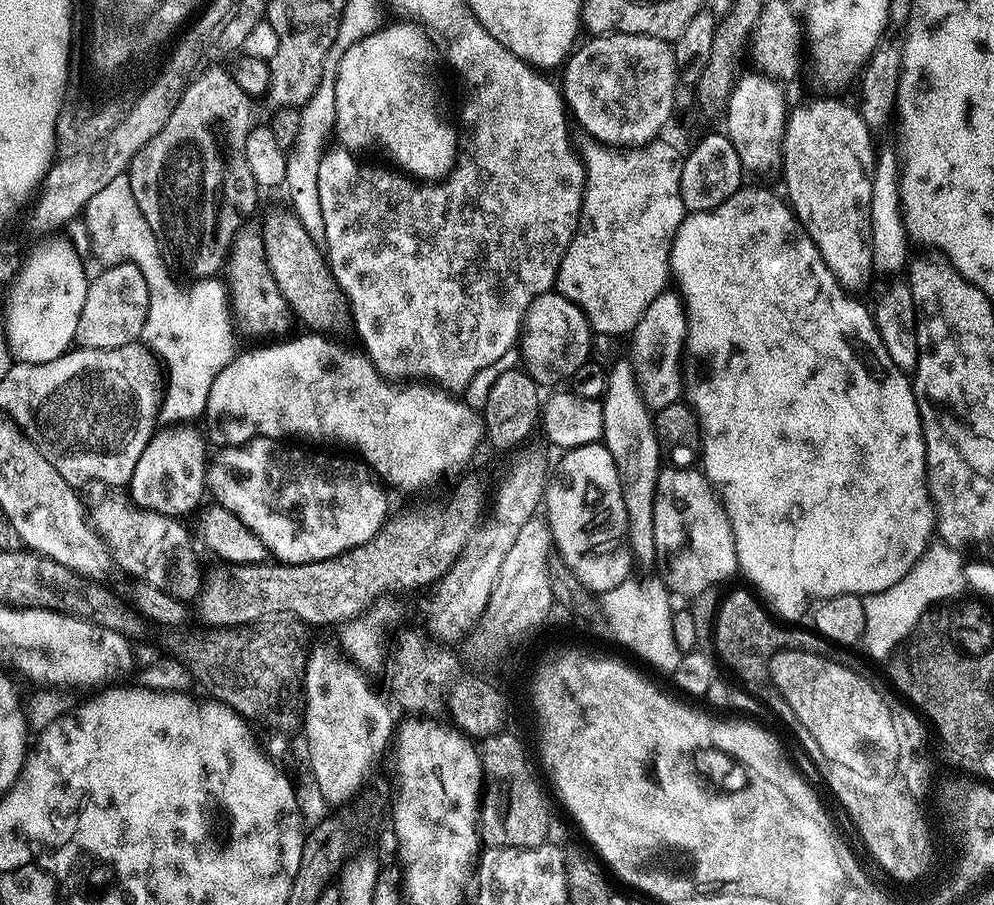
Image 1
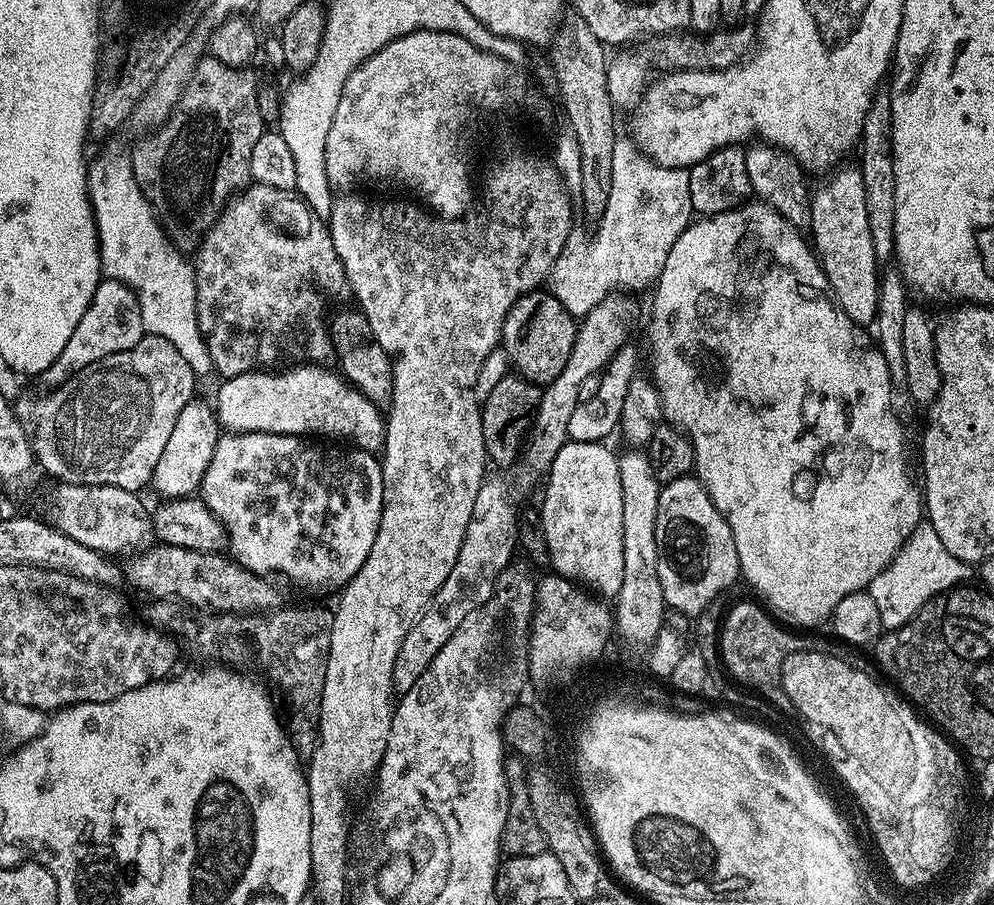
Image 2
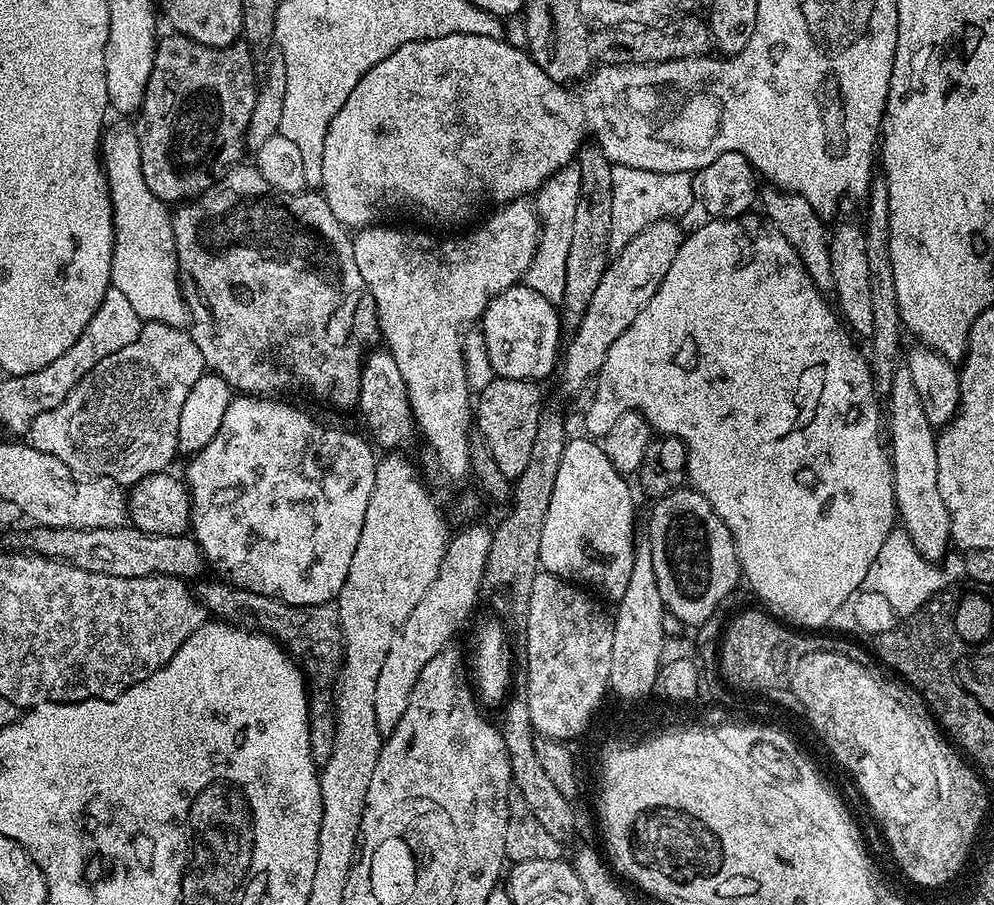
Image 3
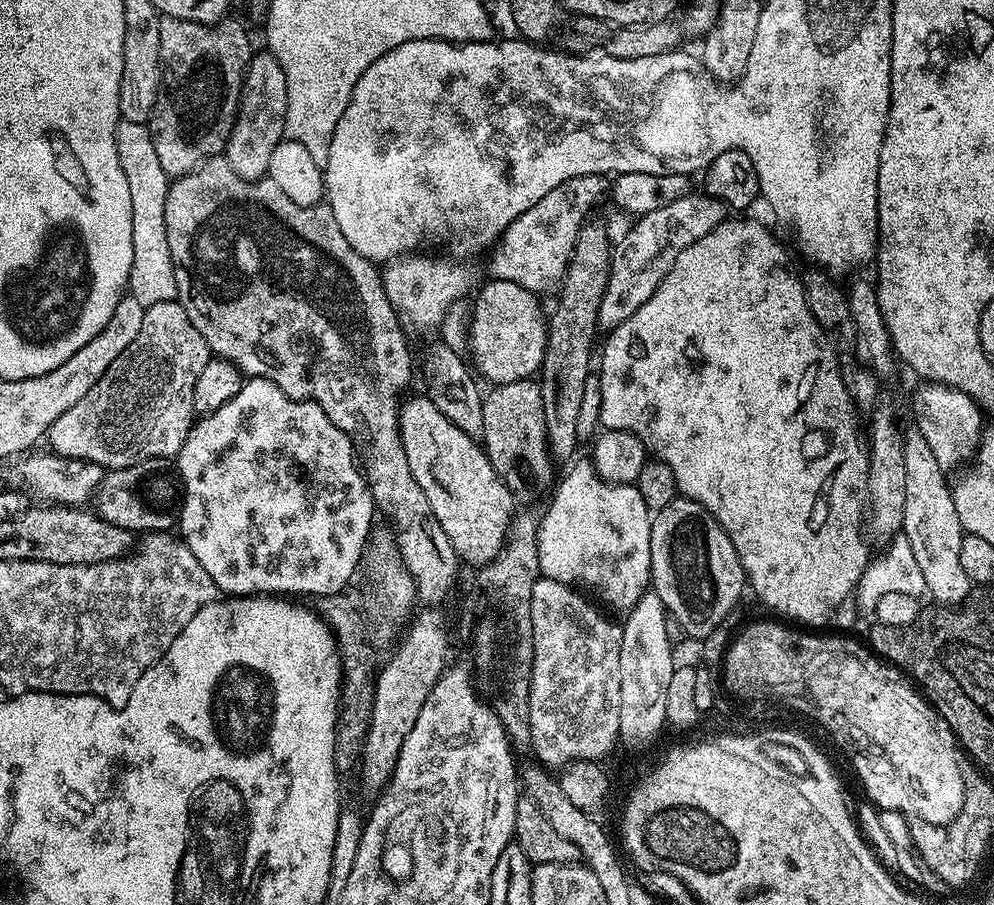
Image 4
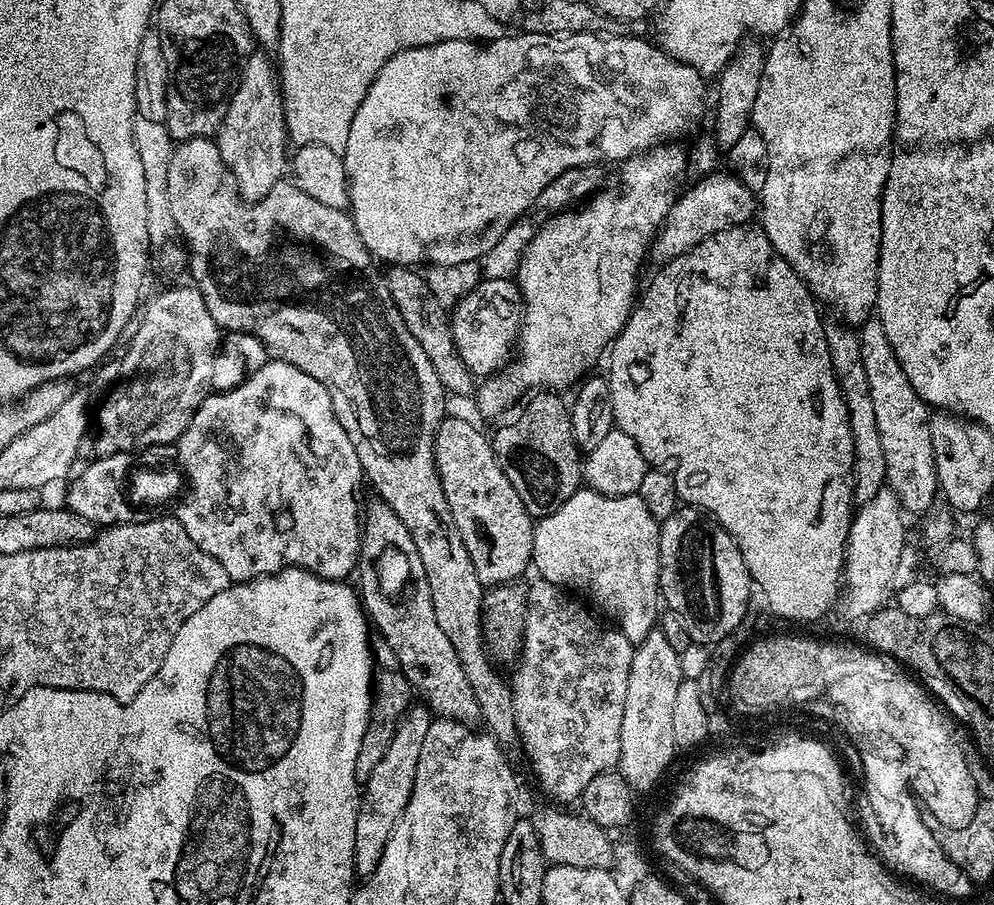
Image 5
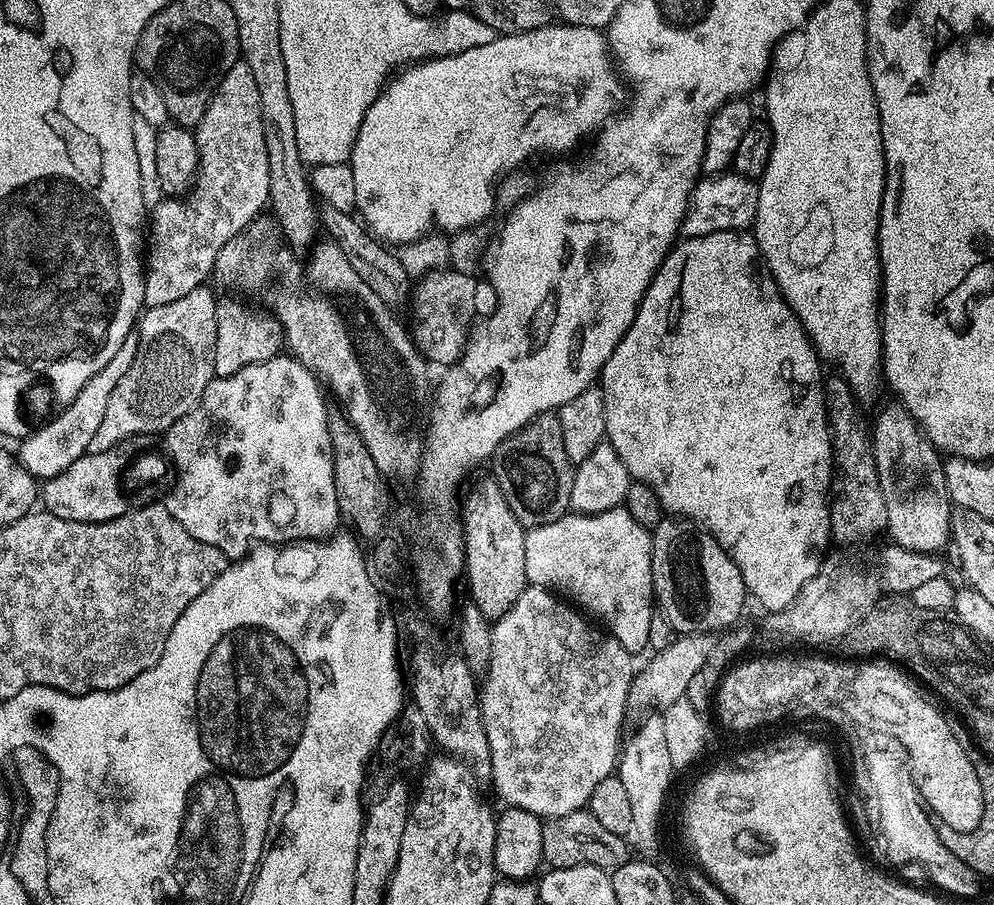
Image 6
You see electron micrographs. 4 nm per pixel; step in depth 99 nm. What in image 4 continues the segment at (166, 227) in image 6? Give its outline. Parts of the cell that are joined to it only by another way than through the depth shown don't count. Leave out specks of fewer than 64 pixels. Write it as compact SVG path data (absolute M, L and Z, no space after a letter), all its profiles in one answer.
M257 51L244 75L240 104L236 107L236 121L226 149L226 159L239 176L258 180L267 173L270 154L285 135L285 118L286 74L282 74L282 66L278 66L278 58L274 58L272 52Z

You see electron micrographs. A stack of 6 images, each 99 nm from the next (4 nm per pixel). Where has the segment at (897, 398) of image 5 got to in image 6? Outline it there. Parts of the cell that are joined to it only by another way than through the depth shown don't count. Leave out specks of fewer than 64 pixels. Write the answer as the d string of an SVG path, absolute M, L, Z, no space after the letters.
M900 402L888 404L871 425L872 448L876 451L878 478L888 511L887 535L891 543L906 550L918 550L933 554L943 553L948 535L954 532L952 514L954 505L948 495L948 477L944 460L936 447L928 441L928 435Z

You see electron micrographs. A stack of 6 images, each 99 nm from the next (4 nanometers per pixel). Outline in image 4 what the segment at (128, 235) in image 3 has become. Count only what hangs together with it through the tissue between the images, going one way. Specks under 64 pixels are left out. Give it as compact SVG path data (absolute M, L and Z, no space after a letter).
M121 119L116 125L116 146L130 188L133 261L127 291L142 307L149 308L158 302L177 299L177 266L170 258L170 246L166 242L166 194L170 178L158 166L158 156L154 154L154 144L145 125Z

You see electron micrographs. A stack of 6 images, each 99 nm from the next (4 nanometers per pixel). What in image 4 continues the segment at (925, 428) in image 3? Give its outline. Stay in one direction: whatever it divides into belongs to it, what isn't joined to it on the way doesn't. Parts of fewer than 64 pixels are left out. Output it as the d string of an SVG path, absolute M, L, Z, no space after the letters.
M914 426L903 433L903 462L906 462L906 510L904 511L904 527L902 534L910 542L910 550L914 550L914 558L918 562L918 570L922 570L922 578L926 578L926 592L933 596L937 605L963 605L974 585L966 578L966 570L962 570L960 547L966 535L964 527L958 522L958 510L954 510L954 498L947 480L946 469L938 466L933 451L930 450L926 438Z

